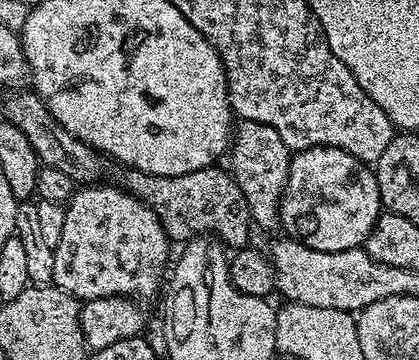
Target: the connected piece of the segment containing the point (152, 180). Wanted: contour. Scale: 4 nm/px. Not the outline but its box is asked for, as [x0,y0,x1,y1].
[123,166,253,249]

